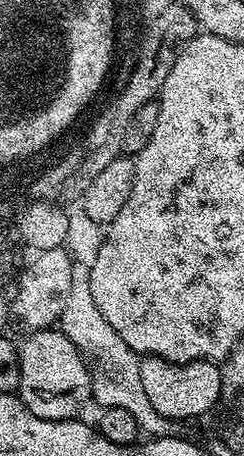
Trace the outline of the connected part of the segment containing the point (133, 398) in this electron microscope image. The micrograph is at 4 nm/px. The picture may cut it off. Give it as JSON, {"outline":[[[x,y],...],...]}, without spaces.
{"outline":[[[78,264],[72,268],[70,289],[66,306],[58,321],[58,328],[76,344],[83,355],[92,360],[96,358],[96,362],[91,365],[93,384],[91,397],[95,403],[100,404],[99,407],[116,407],[118,410],[129,412],[136,420],[139,431],[150,438],[177,437],[181,433],[182,428],[179,423],[160,416],[149,403],[148,396],[141,387],[139,355],[124,344],[124,340],[116,334],[116,330],[108,324],[108,320],[105,320],[100,310],[96,308],[95,301],[92,300],[90,271],[85,265]]]}

